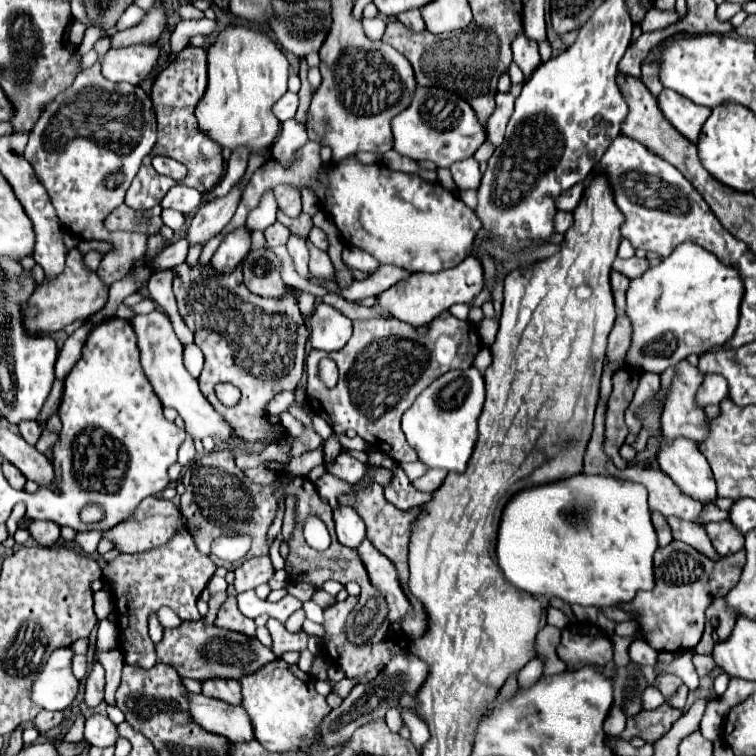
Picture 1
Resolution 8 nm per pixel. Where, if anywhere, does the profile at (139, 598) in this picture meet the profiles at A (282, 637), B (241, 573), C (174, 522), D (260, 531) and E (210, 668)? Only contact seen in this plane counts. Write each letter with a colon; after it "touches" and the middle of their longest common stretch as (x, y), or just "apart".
A: apart
B: apart
C: touches (157, 547)
D: touches (197, 547)
E: touches (156, 652)

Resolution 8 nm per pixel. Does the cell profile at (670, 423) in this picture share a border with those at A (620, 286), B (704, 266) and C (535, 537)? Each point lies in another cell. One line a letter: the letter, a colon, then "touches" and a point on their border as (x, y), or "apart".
A: apart
B: touches (678, 363)
C: apart

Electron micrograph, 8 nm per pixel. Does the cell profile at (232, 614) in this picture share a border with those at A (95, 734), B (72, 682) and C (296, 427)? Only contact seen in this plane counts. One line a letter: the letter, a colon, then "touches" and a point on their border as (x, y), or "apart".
A: apart
B: apart
C: apart

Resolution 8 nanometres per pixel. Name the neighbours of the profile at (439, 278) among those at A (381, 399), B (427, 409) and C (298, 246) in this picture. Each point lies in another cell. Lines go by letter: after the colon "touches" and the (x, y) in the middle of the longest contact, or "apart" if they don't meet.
A: touches (403, 321)
B: apart
C: apart

